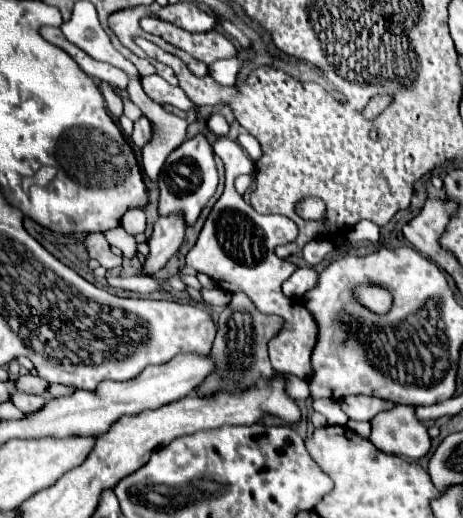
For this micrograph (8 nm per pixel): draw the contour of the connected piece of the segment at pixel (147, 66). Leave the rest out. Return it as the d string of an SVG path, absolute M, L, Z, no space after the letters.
M121 48L119 52L121 52L121 54L123 54L123 56L127 58L127 60L131 60L131 62L133 62L133 64L137 66L137 70L139 70L139 74L141 74L141 76L151 76L151 74L155 72L155 68L151 66L151 62L149 62L149 60L143 60L143 58L137 58L137 56L135 56L133 52L129 52L127 48Z

